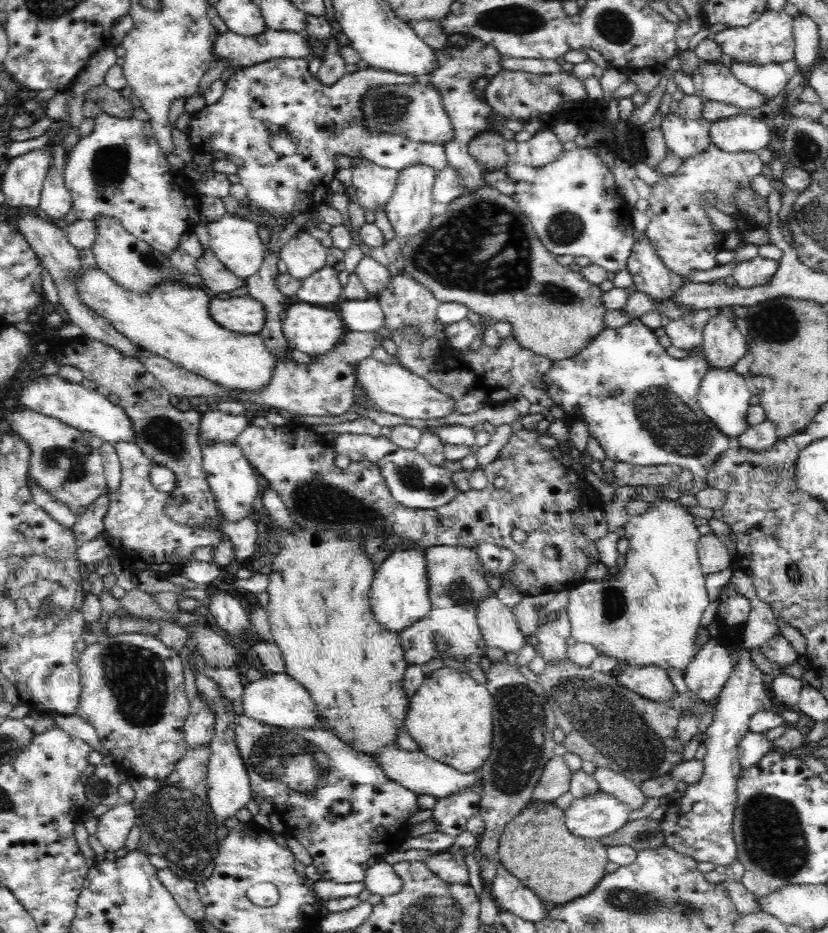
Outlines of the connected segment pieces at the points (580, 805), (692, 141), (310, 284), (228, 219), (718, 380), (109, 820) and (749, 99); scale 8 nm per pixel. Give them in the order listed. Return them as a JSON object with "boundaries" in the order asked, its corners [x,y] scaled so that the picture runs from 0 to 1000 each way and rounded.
{"boundaries":[[[[727,847],[694,855],[682,867],[682,883],[699,898],[737,896],[760,881],[761,863]]],[[[809,120],[800,128],[798,139],[806,160],[829,171],[856,156],[857,134],[859,131],[850,126],[829,129],[818,120]]],[[[402,286],[385,287],[365,301],[356,319],[379,327],[406,326],[414,315],[409,296],[411,292]]],[[[273,228],[271,232],[252,238],[250,244],[254,252],[252,267],[287,298],[298,299],[314,289],[322,267],[312,252],[312,240]]],[[[857,394],[854,397],[850,407],[845,409],[843,416],[842,433],[844,437],[862,452],[862,456],[882,468],[882,474],[888,476],[894,465],[900,464],[900,461],[906,458],[901,453],[903,439],[907,437],[906,427],[908,413],[899,403],[888,399],[886,394]]],[[[159,860],[143,861],[118,879],[116,896],[128,913],[139,914],[152,906],[155,894],[164,884],[164,869]]],[[[847,64],[835,80],[839,101],[848,107],[886,113],[896,120],[925,111],[924,105],[896,90],[871,65]]]]}

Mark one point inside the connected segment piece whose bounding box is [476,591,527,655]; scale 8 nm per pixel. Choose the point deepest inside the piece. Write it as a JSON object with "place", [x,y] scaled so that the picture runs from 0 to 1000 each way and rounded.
{"place":[601,670]}

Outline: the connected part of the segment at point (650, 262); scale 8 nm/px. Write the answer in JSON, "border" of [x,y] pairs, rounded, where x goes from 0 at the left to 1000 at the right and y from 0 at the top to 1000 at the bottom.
{"border":[[[779,249],[774,258],[767,258],[763,264],[757,288],[764,296],[768,312],[787,316],[792,324],[809,319],[825,303],[824,297],[807,289],[800,278],[790,272]]]}

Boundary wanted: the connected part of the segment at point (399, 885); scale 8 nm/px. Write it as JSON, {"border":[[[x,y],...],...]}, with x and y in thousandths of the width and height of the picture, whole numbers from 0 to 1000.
{"border":[[[458,920],[440,935],[440,940],[442,954],[449,959],[458,959],[461,962],[478,959],[488,951],[486,941],[482,941],[475,928]]]}

